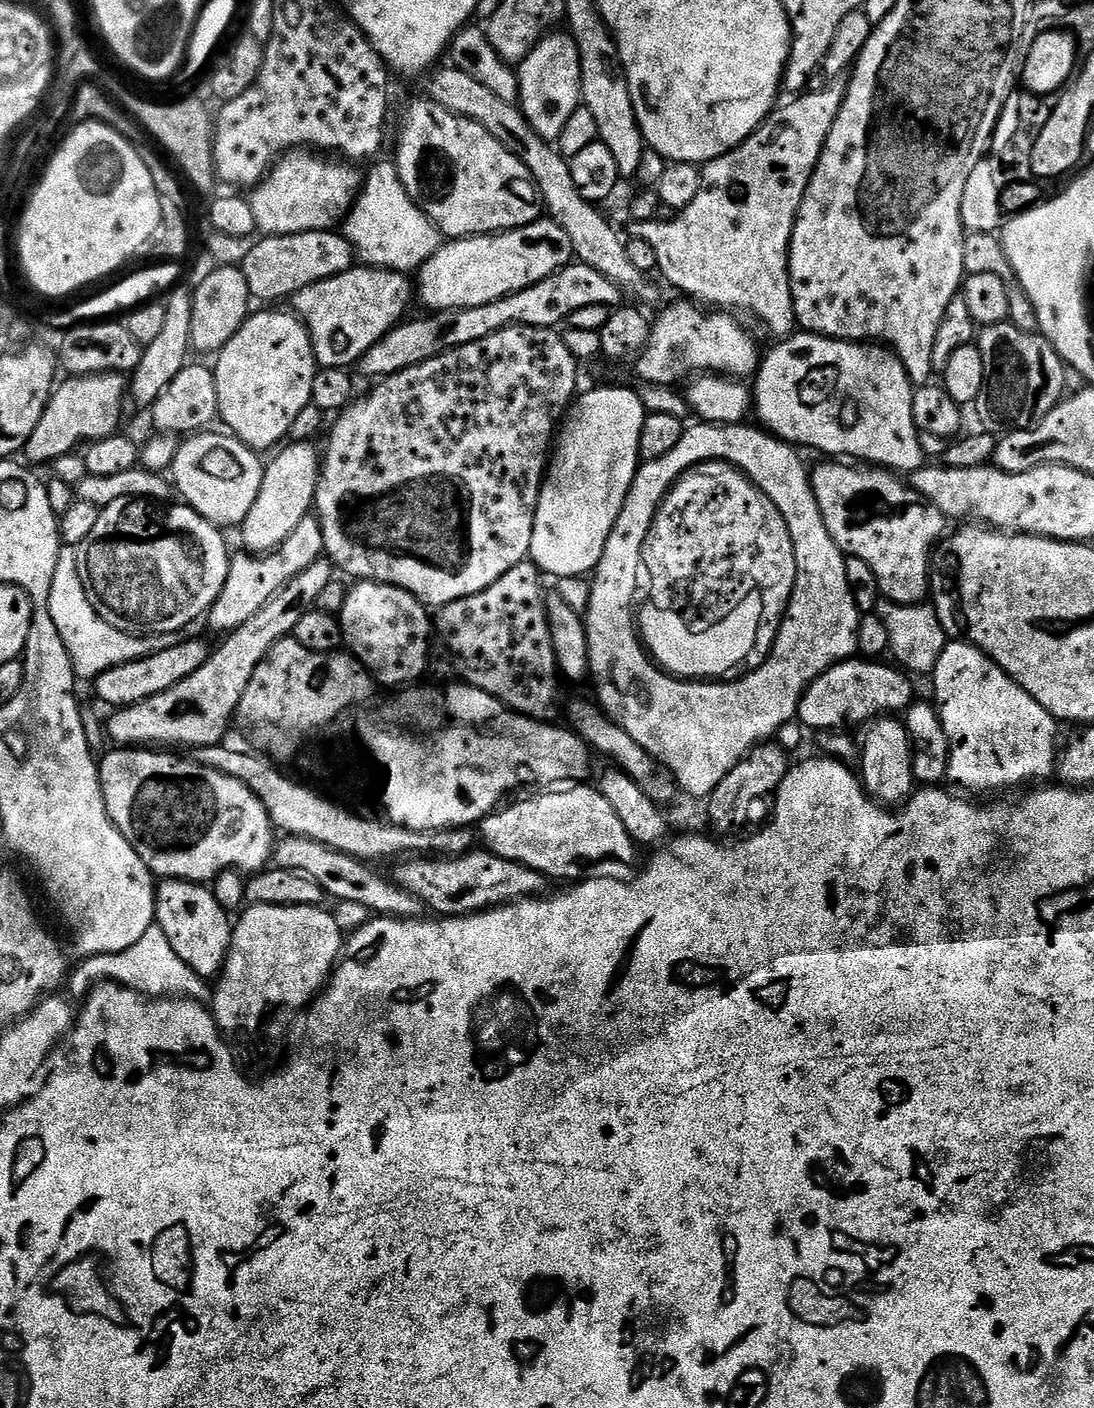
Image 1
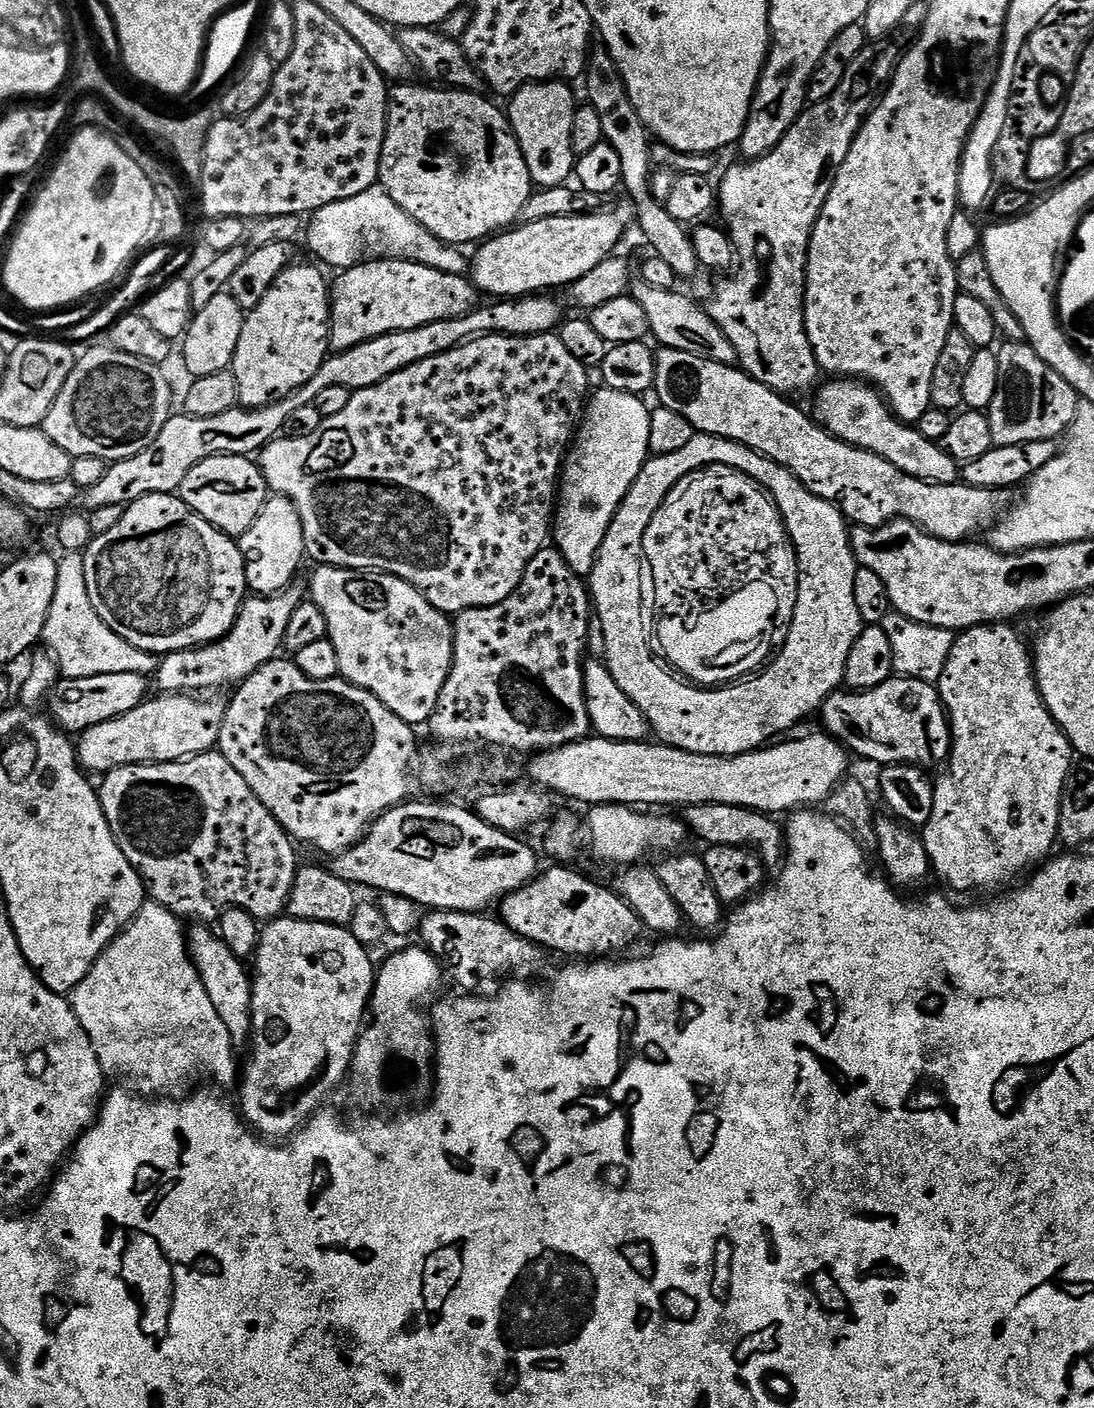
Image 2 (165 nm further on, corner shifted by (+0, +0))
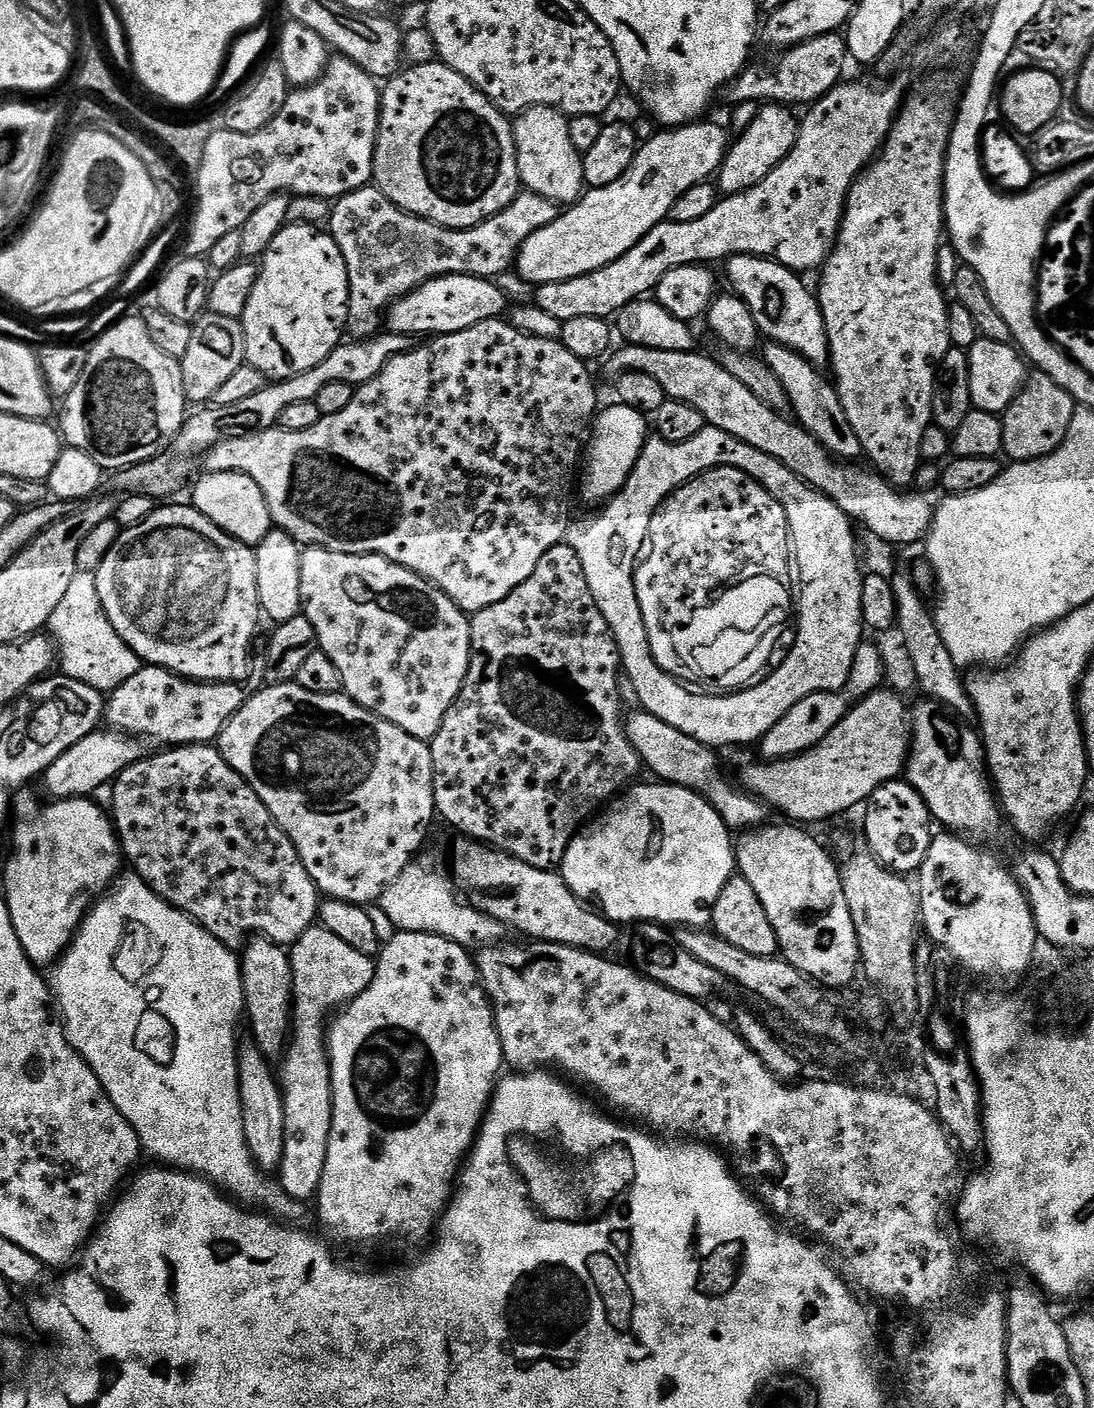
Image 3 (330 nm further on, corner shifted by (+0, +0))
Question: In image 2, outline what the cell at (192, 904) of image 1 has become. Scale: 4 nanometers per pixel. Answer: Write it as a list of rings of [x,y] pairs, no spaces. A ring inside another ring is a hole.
[[[211,927],[193,928],[196,929],[187,933],[186,943],[194,966],[202,978],[202,986],[206,986],[206,994],[210,994],[210,1003],[214,1005],[218,1018],[222,1018],[226,1030],[230,1030],[233,1045],[247,1045],[252,1028],[252,977],[249,969],[245,961],[237,958],[213,929],[212,932],[208,929]]]

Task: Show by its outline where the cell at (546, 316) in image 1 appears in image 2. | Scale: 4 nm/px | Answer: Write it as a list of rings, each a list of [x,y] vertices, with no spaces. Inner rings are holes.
[[[529,294],[519,298],[500,298],[495,302],[488,302],[492,304],[486,305],[485,308],[483,306],[473,308],[465,316],[430,322],[426,326],[418,326],[414,330],[382,334],[378,338],[362,342],[345,352],[332,352],[322,362],[318,374],[314,374],[314,378],[310,378],[310,382],[306,382],[306,386],[298,386],[296,392],[290,393],[281,400],[275,400],[275,402],[268,404],[264,408],[237,406],[226,410],[226,414],[218,414],[214,418],[194,418],[183,414],[173,414],[169,416],[166,426],[162,426],[162,434],[158,434],[158,438],[154,438],[154,442],[150,442],[150,446],[146,446],[146,450],[134,454],[134,458],[115,461],[102,478],[102,482],[98,482],[98,486],[90,486],[83,493],[82,504],[85,504],[85,509],[88,510],[101,508],[102,506],[118,506],[119,504],[127,506],[134,503],[138,498],[149,496],[150,494],[179,493],[186,474],[190,474],[190,470],[194,470],[194,466],[198,466],[198,462],[202,462],[211,456],[251,457],[253,454],[259,453],[260,449],[265,448],[271,440],[277,439],[283,433],[286,422],[293,416],[294,410],[298,410],[302,406],[315,404],[318,394],[322,394],[322,390],[327,390],[329,386],[346,386],[353,390],[369,388],[386,378],[390,378],[390,374],[398,374],[398,370],[406,370],[406,366],[414,366],[414,362],[422,362],[426,358],[434,358],[438,354],[446,354],[446,350],[456,348],[460,344],[467,344],[469,340],[477,336],[487,336],[489,334],[498,336],[539,336],[551,333],[553,330],[559,329],[562,324],[560,304],[552,296],[555,295]]]

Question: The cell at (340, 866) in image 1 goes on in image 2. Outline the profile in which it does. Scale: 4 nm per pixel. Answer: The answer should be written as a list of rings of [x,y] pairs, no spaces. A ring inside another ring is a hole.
[[[428,910],[421,915],[418,936],[421,936],[423,947],[427,948],[441,965],[461,984],[461,989],[476,990],[480,980],[484,984],[492,984],[495,980],[503,981],[505,978],[515,977],[517,974],[528,974],[531,968],[536,968],[543,962],[545,953],[540,945],[532,944],[526,938],[514,934],[505,926],[504,921],[495,915],[484,912],[442,912]]]

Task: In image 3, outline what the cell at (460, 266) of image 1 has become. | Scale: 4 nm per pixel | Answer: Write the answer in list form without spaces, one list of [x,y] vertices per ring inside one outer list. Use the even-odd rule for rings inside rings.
[[[692,122],[679,128],[660,130],[657,136],[641,143],[636,150],[634,162],[618,178],[618,182],[610,182],[610,186],[588,188],[575,204],[565,207],[557,220],[550,226],[542,226],[520,247],[516,253],[514,268],[518,275],[529,286],[539,286],[550,282],[562,282],[570,278],[578,278],[582,274],[590,274],[610,262],[614,258],[622,258],[626,250],[630,250],[639,240],[646,238],[650,230],[668,220],[670,210],[690,186],[698,186],[717,175],[720,163],[724,161],[724,153],[730,147],[730,136],[716,124]]]

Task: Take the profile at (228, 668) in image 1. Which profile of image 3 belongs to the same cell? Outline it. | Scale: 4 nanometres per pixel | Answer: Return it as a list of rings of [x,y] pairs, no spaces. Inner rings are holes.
[[[97,730],[90,733],[82,742],[70,746],[58,762],[48,767],[42,777],[42,783],[48,787],[53,801],[70,800],[73,798],[91,797],[103,784],[112,784],[121,772],[142,759],[142,747],[139,739],[126,736],[115,730]]]

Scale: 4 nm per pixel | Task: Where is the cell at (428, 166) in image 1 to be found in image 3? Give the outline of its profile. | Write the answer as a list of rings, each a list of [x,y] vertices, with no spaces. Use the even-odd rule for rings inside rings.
[[[439,62],[405,67],[403,70],[397,71],[396,75],[383,85],[380,93],[380,129],[376,135],[376,153],[372,163],[372,174],[375,187],[379,188],[380,193],[387,200],[394,202],[402,211],[409,212],[412,216],[420,216],[424,220],[441,224],[444,228],[472,228],[474,225],[482,223],[486,218],[498,214],[503,208],[510,206],[510,202],[522,188],[520,171],[516,168],[516,153],[509,117],[505,113],[499,112],[473,84],[466,82],[466,78],[462,78],[462,74],[450,70]]]

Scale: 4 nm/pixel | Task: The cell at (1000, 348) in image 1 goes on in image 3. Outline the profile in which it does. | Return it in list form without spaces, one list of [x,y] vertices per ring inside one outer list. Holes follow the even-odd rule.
[[[1033,371],[1025,379],[1014,402],[1002,413],[1004,422],[1002,426],[1003,455],[1009,456],[1007,458],[1009,461],[1023,462],[1037,460],[1058,450],[1058,446],[1062,446],[1062,442],[1070,430],[1070,422],[1074,418],[1077,407],[1076,399],[1070,394],[1066,394],[1066,390],[1062,390],[1062,386],[1058,386],[1058,382],[1051,380],[1042,371]]]

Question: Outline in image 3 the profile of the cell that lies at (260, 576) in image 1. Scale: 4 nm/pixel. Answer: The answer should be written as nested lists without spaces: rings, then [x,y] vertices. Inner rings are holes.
[[[142,666],[138,670],[138,674],[134,674],[134,678],[130,678],[126,682],[122,682],[122,686],[115,688],[106,700],[106,724],[109,729],[122,732],[126,736],[139,738],[141,741],[153,740],[154,743],[160,744],[156,746],[183,746],[186,744],[207,744],[219,741],[222,730],[226,726],[226,722],[230,722],[230,718],[234,718],[234,714],[238,714],[238,710],[242,710],[244,703],[248,701],[249,689],[244,689],[245,685],[240,682],[229,682],[226,684],[213,684],[211,682],[197,682],[194,680],[185,680],[183,676],[177,676],[175,672],[168,672],[164,668],[153,668],[151,666]]]

